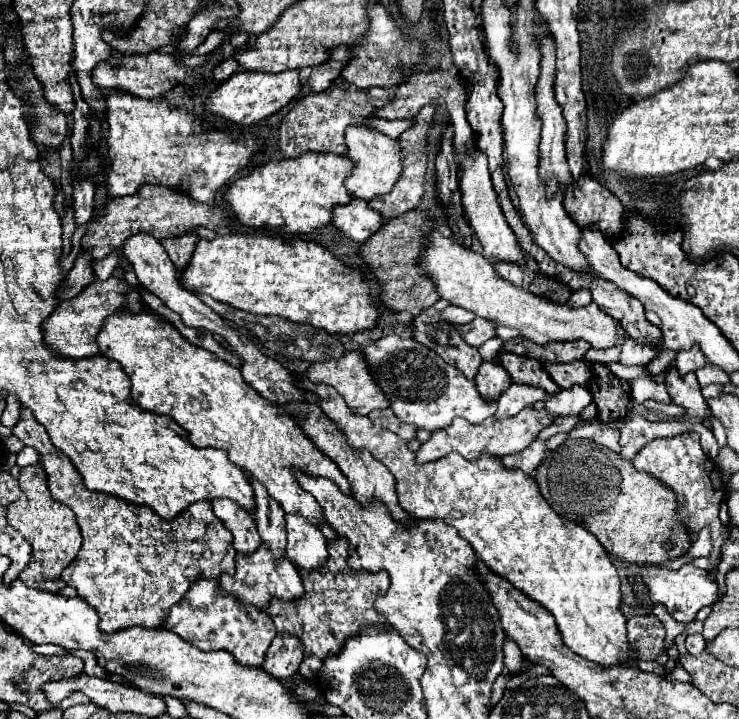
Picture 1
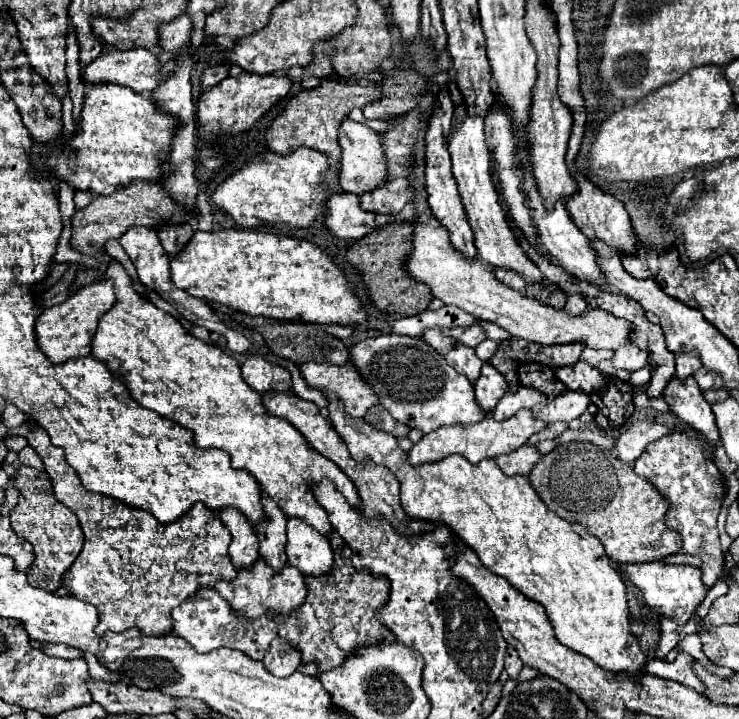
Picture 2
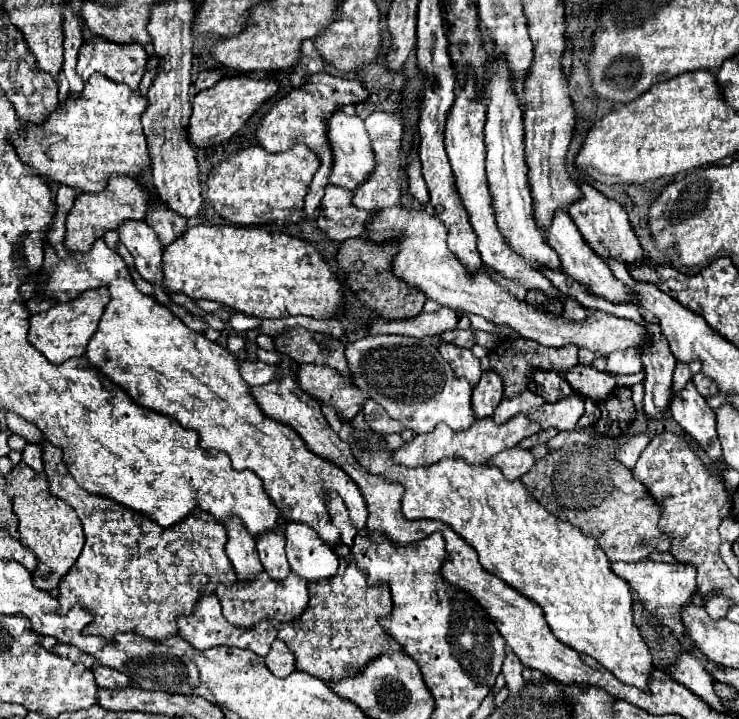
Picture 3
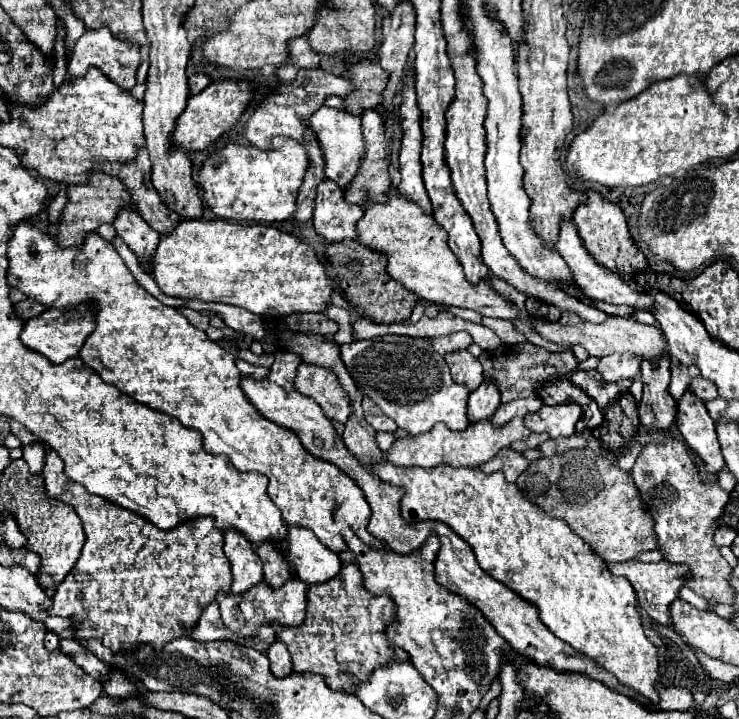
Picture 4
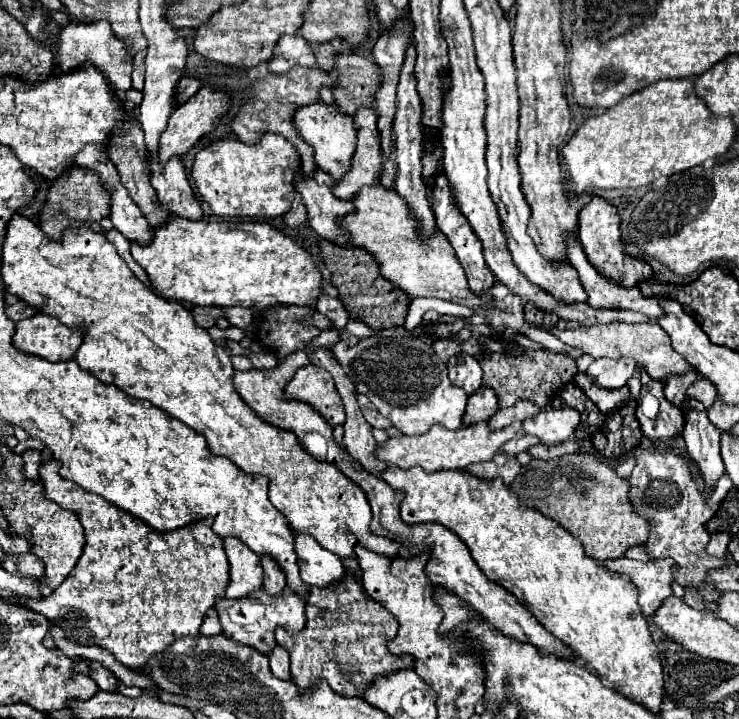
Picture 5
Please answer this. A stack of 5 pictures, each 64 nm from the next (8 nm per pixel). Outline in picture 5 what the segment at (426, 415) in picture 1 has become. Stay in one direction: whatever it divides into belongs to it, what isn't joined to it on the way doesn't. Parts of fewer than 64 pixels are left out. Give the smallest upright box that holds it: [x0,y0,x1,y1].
[332,330,468,434]

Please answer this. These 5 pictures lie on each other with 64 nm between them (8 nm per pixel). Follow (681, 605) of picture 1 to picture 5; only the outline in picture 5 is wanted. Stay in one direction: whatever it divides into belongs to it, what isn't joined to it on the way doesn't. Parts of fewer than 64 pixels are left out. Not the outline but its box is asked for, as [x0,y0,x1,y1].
[606,558,674,616]

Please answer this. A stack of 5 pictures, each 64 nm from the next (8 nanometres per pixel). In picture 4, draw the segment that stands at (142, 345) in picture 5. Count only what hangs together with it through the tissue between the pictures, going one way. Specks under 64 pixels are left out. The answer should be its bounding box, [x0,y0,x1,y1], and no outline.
[8,222,384,554]

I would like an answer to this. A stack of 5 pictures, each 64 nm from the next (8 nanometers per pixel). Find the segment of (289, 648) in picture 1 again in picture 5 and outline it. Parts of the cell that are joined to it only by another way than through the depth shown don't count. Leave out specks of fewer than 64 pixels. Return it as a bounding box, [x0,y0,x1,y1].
[268,646,290,680]

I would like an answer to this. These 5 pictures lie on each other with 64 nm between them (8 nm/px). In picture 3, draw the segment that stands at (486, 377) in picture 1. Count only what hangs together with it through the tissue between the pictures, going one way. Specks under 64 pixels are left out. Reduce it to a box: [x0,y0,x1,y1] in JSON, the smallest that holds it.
[472,370,504,418]

